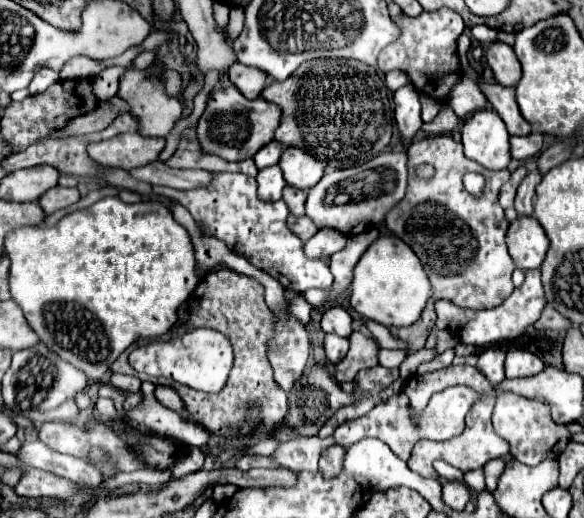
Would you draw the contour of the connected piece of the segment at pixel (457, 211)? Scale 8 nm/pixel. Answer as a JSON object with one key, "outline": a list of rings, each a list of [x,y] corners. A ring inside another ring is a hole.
{"outline":[[[427,136],[415,140],[407,148],[407,156],[407,194],[385,216],[387,228],[407,242],[419,256],[435,300],[449,300],[471,310],[499,306],[515,288],[511,282],[515,264],[505,244],[509,222],[497,200],[501,186],[509,180],[509,170],[493,172],[477,166],[477,162],[463,154],[461,142],[455,142],[451,136]],[[425,162],[435,166],[433,180],[421,180],[415,176],[415,168]],[[467,172],[479,172],[485,176],[485,188],[479,198],[471,196],[463,186],[463,176]]]}

